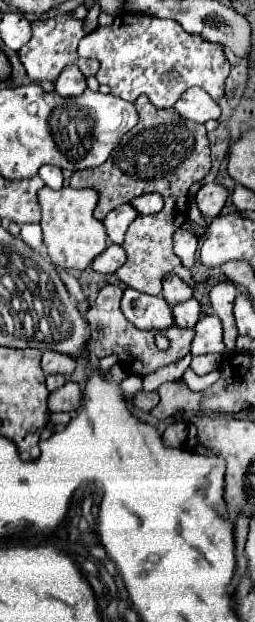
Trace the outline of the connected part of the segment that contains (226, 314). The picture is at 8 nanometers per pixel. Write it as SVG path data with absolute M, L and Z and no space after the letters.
M220 282L210 290L210 304L224 326L224 342L230 350L234 350L234 342L238 336L234 324L234 312L232 312L234 298L236 298L236 286L232 282Z

